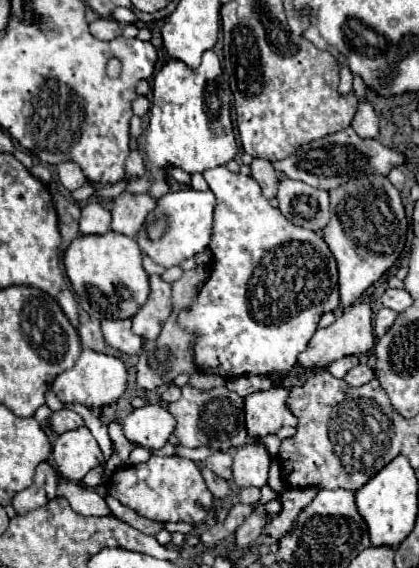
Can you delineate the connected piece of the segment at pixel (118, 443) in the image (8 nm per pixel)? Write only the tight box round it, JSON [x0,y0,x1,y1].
[101,421,137,489]

